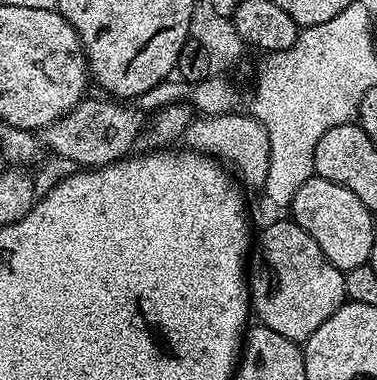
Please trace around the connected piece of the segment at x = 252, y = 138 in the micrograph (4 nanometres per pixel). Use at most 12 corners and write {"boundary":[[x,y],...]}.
{"boundary":[[244,111],[204,115],[183,144],[263,186],[270,139]]}

